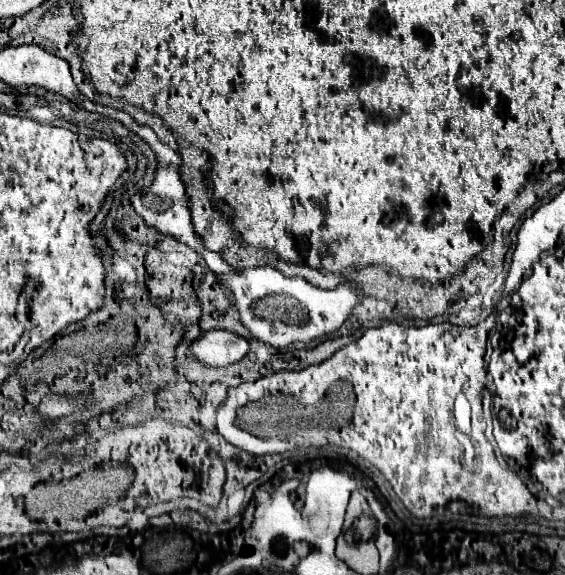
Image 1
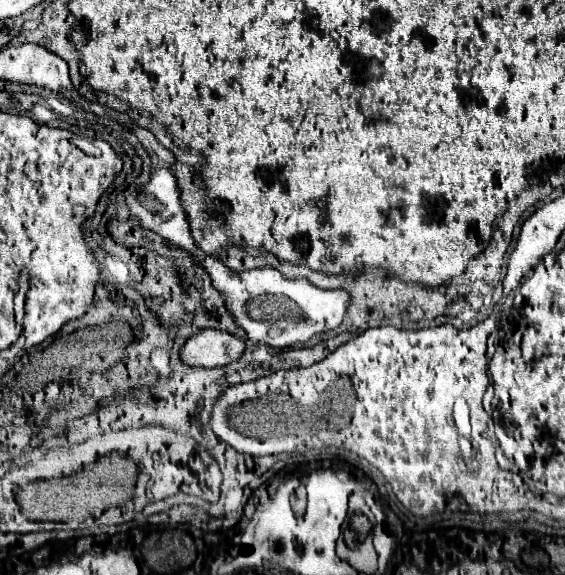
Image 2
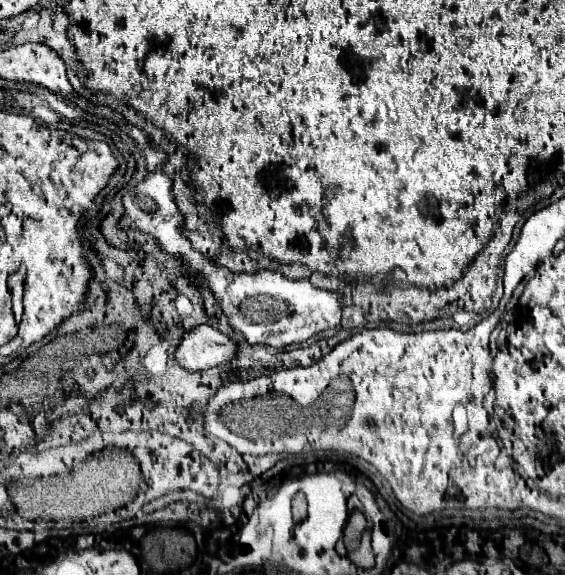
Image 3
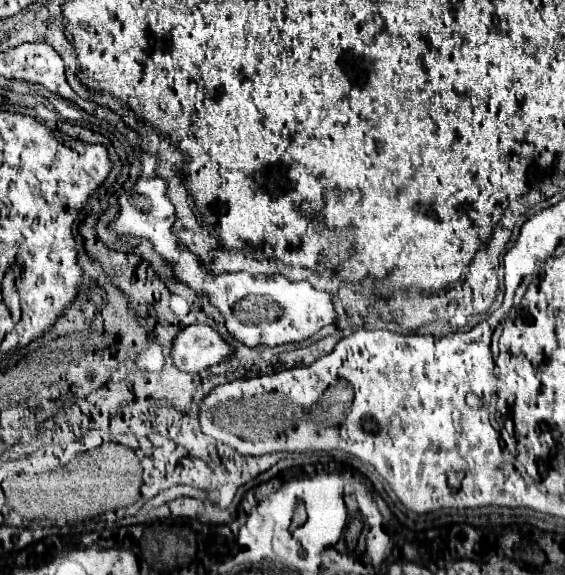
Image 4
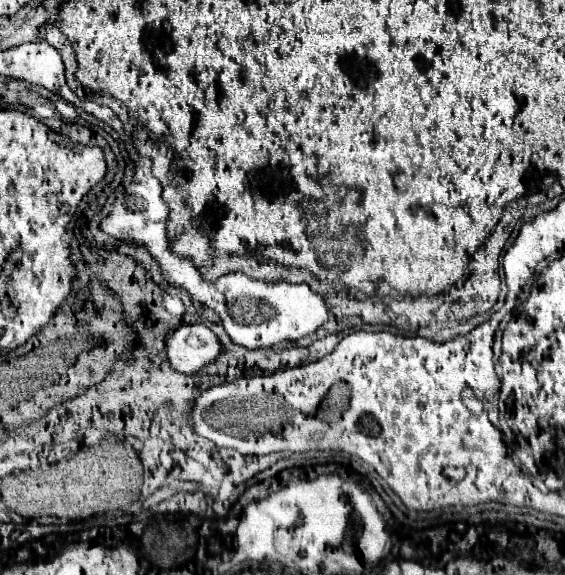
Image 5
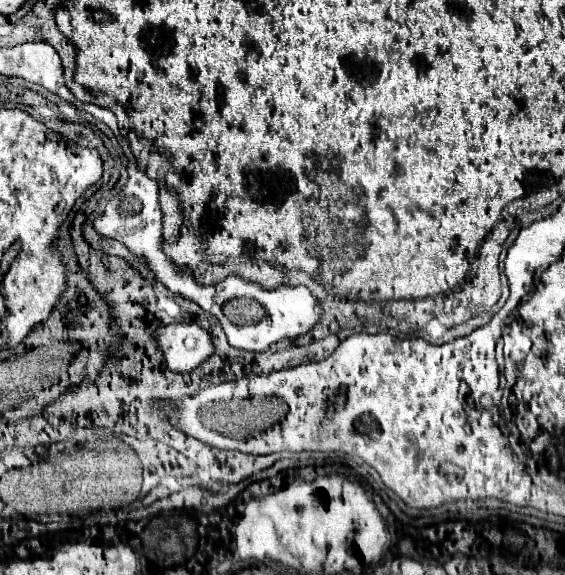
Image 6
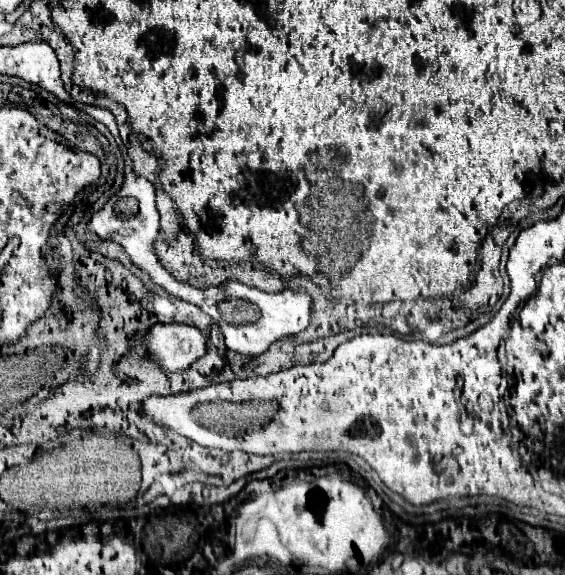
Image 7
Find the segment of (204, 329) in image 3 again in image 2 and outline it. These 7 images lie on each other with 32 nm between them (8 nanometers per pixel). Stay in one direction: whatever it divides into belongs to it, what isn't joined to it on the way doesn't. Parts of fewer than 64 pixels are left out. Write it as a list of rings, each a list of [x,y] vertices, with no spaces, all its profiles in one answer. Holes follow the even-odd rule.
[[[198,330],[196,336],[188,338],[182,360],[190,366],[228,366],[230,362],[238,360],[246,350],[246,344],[230,332],[222,330]]]

